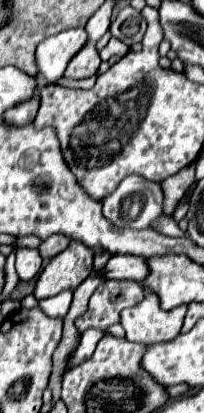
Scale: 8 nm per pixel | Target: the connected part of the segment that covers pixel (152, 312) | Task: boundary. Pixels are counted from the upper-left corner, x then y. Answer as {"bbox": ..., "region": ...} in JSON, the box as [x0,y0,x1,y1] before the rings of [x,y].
{"bbox":[121,292,187,344],"region":[[[151,292],[145,294],[143,302],[121,312],[121,324],[125,328],[125,338],[139,344],[155,344],[173,340],[183,324],[187,306],[163,312],[159,308],[159,298]]]}

